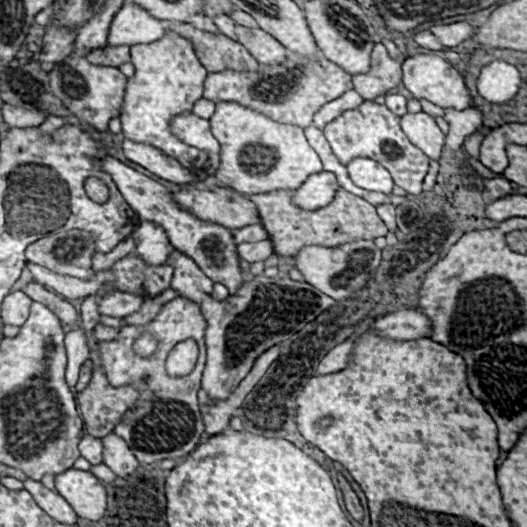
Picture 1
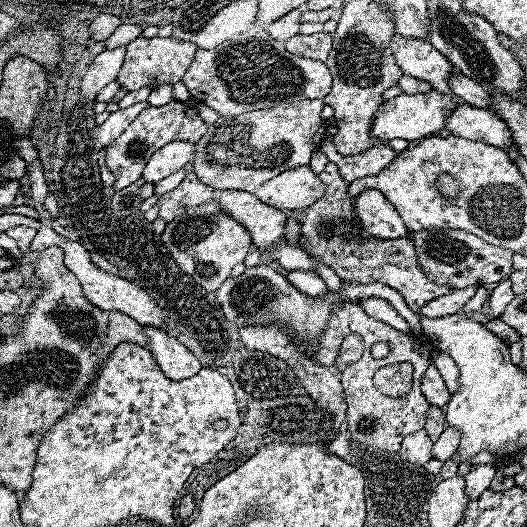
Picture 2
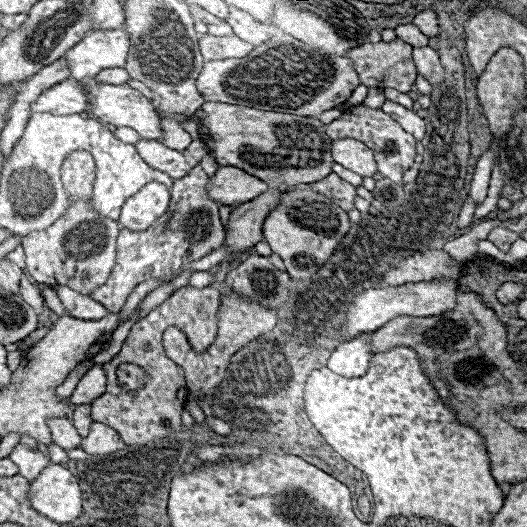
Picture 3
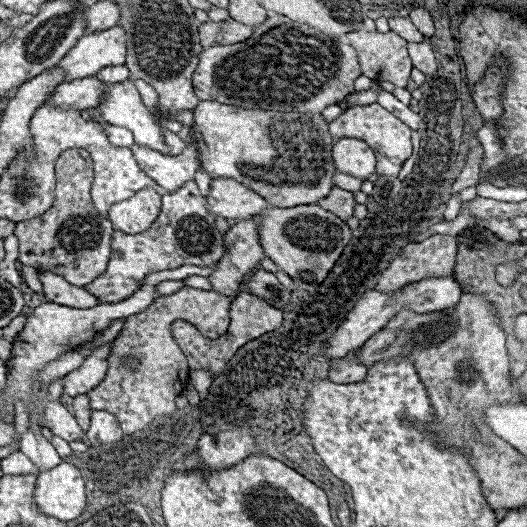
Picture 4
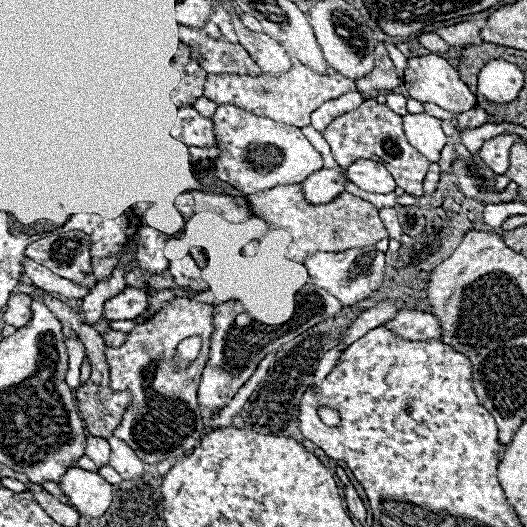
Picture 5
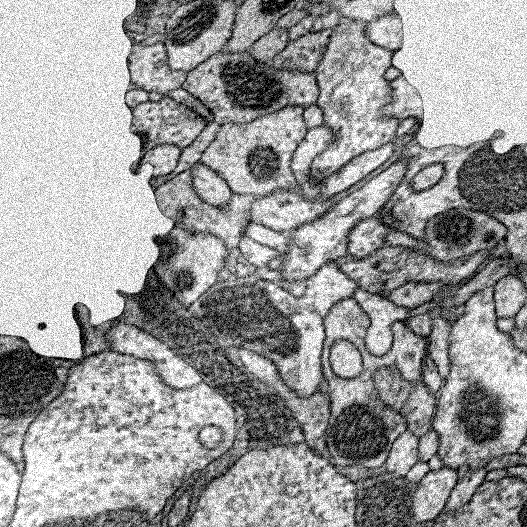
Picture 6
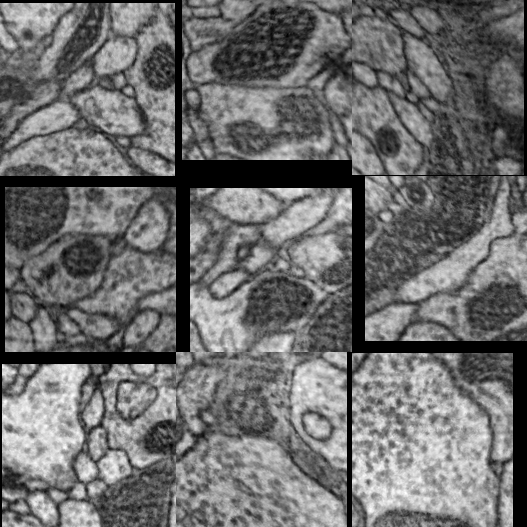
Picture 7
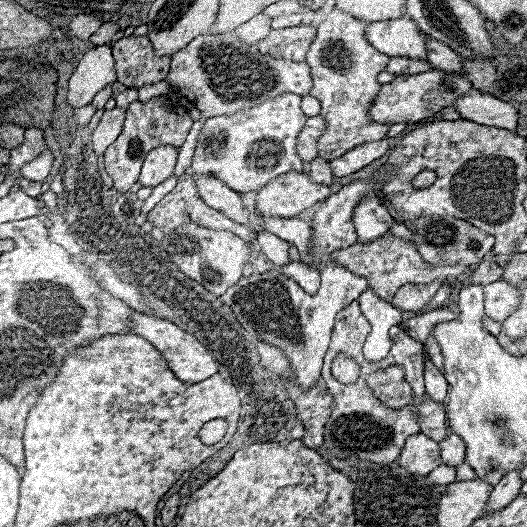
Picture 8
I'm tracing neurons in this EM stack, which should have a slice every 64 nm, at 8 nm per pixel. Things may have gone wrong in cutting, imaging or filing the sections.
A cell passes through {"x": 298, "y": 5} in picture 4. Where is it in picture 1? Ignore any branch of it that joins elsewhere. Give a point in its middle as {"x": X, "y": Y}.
{"x": 355, "y": 59}

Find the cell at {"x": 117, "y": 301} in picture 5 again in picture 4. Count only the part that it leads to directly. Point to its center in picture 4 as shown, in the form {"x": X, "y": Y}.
{"x": 58, "y": 292}

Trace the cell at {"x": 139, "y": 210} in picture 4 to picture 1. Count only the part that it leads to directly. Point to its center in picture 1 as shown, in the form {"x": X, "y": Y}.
{"x": 152, "y": 244}

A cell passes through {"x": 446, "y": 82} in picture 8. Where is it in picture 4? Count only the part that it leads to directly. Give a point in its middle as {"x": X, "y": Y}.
{"x": 123, "y": 106}

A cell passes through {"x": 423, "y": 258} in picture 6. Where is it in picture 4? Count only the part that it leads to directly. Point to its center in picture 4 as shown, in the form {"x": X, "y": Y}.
{"x": 188, "y": 235}

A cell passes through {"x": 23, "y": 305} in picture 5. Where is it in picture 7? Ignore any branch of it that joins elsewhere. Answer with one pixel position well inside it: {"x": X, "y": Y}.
{"x": 15, "y": 341}

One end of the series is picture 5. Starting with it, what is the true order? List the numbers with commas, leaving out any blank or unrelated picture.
5, 1, 6, 8, 7, 2, 3, 4

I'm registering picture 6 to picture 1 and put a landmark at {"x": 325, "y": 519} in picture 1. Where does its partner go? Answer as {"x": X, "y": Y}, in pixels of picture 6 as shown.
{"x": 208, "y": 526}

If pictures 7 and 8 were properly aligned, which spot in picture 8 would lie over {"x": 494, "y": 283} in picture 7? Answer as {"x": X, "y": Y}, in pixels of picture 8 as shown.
{"x": 60, "y": 287}

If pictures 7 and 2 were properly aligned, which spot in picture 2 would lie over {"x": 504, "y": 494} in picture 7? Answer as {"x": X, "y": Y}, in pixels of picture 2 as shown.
{"x": 14, "y": 515}

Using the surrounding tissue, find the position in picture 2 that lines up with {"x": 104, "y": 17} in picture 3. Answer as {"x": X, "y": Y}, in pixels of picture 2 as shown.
{"x": 422, "y": 31}

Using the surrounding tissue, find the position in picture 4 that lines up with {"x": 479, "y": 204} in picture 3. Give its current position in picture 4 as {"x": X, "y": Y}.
{"x": 474, "y": 180}

